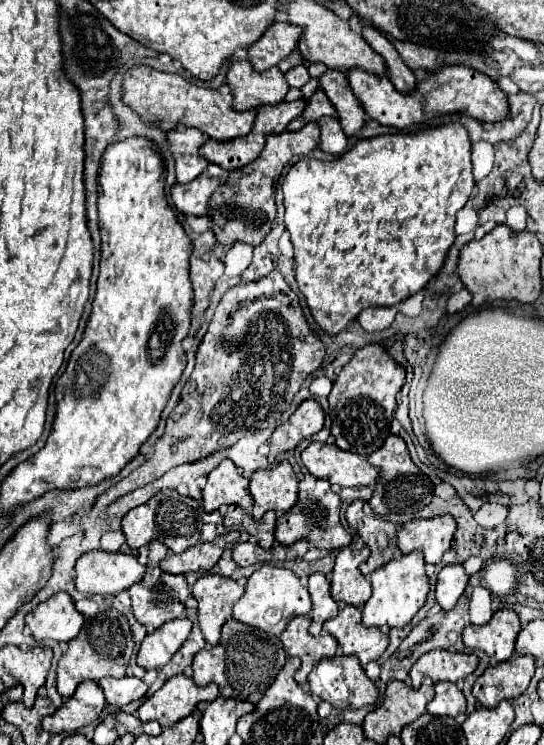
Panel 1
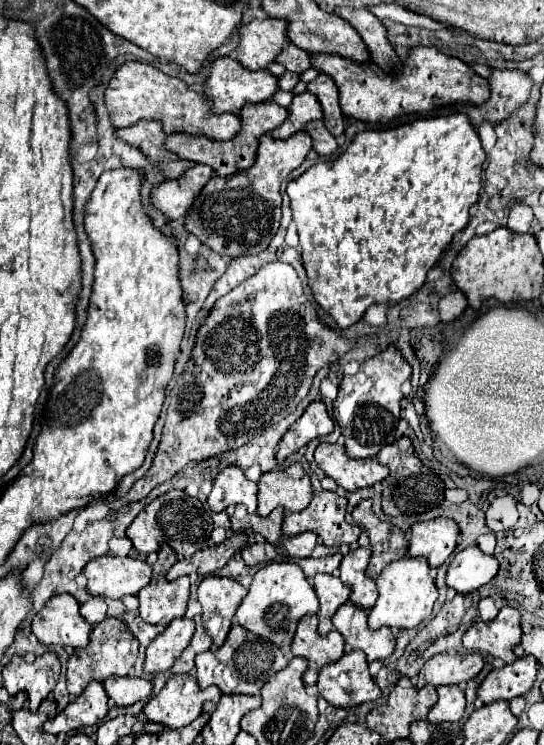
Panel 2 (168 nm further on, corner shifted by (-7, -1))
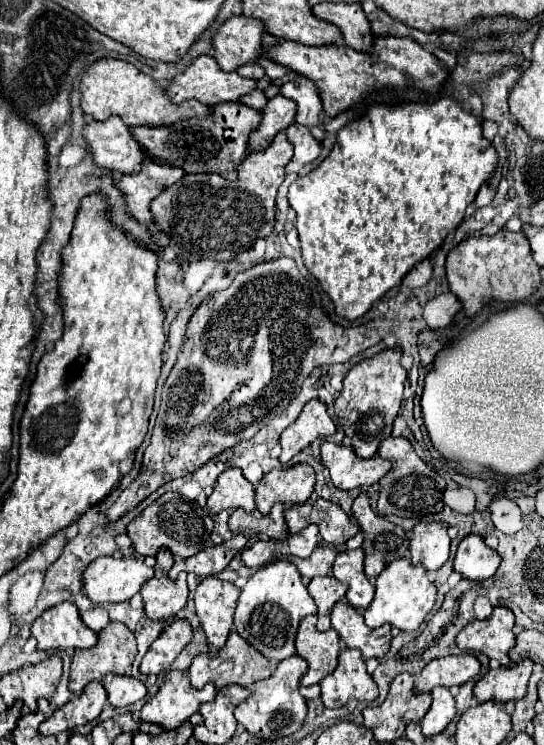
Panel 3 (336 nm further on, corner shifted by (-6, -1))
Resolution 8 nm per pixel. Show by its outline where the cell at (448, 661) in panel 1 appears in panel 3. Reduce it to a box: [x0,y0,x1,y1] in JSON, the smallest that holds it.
[416,653,480,693]

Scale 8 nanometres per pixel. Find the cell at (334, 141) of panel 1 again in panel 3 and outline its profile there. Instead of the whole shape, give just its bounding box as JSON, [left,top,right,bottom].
[286,125,320,163]

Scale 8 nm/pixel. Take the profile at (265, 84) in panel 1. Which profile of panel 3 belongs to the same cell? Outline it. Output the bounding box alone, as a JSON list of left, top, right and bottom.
[168,55,258,107]

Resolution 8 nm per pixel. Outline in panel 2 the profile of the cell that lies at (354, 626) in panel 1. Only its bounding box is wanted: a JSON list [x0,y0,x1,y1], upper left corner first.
[333,601,395,661]

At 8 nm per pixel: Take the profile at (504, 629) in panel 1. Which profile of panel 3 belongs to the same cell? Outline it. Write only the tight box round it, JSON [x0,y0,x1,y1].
[456,607,516,665]

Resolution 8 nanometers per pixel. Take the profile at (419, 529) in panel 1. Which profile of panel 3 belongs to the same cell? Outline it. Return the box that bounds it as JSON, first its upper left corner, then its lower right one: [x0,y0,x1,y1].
[410,523,450,571]

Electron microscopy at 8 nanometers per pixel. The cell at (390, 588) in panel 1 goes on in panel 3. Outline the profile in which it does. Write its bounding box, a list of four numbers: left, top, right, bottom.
[364,559,436,631]

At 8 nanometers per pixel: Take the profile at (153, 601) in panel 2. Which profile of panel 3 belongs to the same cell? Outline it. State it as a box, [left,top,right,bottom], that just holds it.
[140,547,188,621]

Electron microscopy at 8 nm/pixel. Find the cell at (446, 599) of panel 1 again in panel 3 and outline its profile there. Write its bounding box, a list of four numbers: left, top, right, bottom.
[454,535,500,581]

